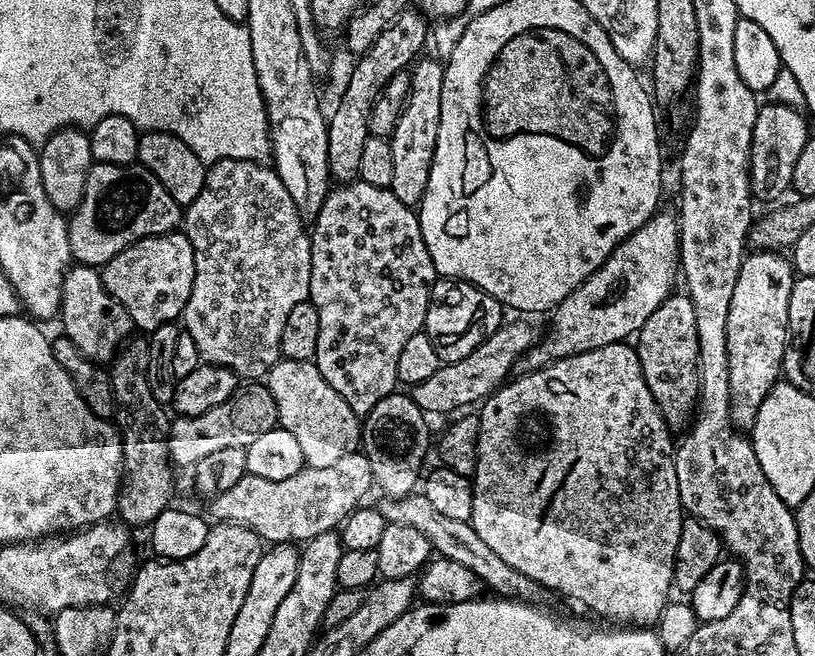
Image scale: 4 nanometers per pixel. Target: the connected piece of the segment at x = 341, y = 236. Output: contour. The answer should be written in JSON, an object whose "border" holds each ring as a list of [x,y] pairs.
{"border":[[[358,178],[351,182],[341,183],[329,191],[328,197],[322,202],[322,210],[318,210],[318,214],[311,221],[310,235],[312,237],[312,253],[310,254],[308,299],[318,310],[318,350],[314,362],[322,374],[322,378],[326,378],[326,382],[330,382],[330,386],[334,386],[334,390],[338,390],[338,394],[342,394],[342,398],[346,398],[350,410],[354,410],[356,416],[363,418],[370,414],[370,410],[382,398],[397,391],[398,354],[402,354],[402,346],[406,346],[406,341],[415,332],[423,329],[428,299],[432,293],[432,286],[438,279],[438,273],[430,254],[426,250],[426,242],[422,238],[419,215],[413,209],[407,208],[402,202],[398,202],[398,198],[394,198],[391,188],[370,186]]]}

